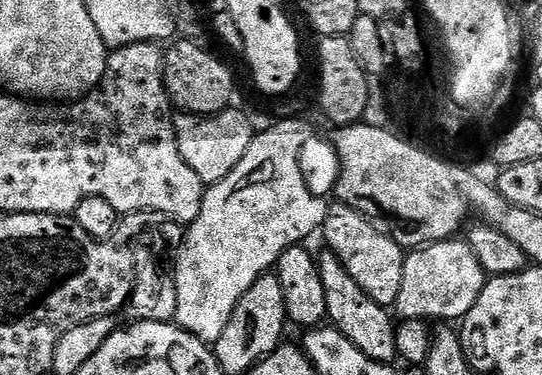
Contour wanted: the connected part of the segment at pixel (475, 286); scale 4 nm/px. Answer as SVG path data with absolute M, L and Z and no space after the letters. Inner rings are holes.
M450 239L437 241L434 245L422 245L405 258L403 287L399 287L395 306L396 316L406 321L460 322L467 311L475 307L475 299L479 299L486 280L485 269L475 257L475 251L471 251L468 240Z

